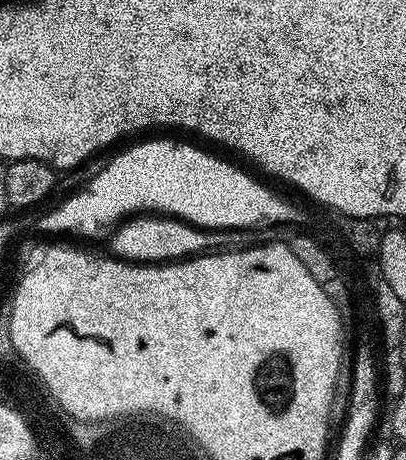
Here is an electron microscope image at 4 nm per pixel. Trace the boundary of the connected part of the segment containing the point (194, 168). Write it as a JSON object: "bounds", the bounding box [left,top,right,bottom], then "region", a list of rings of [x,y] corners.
{"bounds":[39,138,295,238],"region":[[[157,138],[139,142],[109,159],[80,194],[49,211],[39,226],[47,234],[57,234],[53,236],[76,234],[79,238],[99,238],[102,234],[110,235],[112,225],[125,217],[127,211],[147,207],[175,210],[183,218],[211,222],[211,226],[243,226],[243,222],[248,222],[252,228],[287,222],[295,214],[285,199],[278,198],[265,183],[258,182],[241,167],[193,144]]]}

